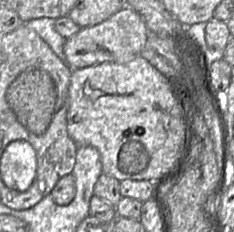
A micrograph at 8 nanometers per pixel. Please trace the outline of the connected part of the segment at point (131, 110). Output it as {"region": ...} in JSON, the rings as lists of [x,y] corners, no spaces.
{"region":[[[141,56],[126,63],[104,62],[72,70],[67,131],[78,147],[89,145],[98,149],[102,173],[119,181],[153,181],[175,165],[187,120],[169,80]]]}

